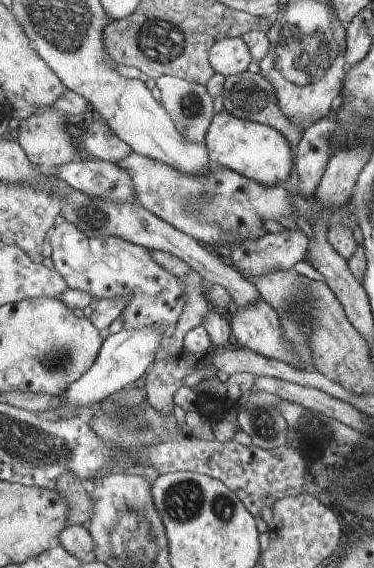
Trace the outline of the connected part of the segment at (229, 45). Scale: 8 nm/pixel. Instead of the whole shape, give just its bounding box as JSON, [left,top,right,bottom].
[209,36,252,78]

